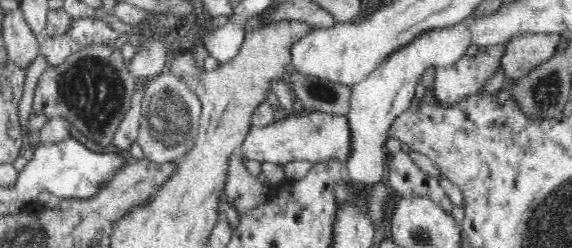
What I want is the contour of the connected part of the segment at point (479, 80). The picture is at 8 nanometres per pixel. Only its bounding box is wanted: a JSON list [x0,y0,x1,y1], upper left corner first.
[431,43,507,106]

